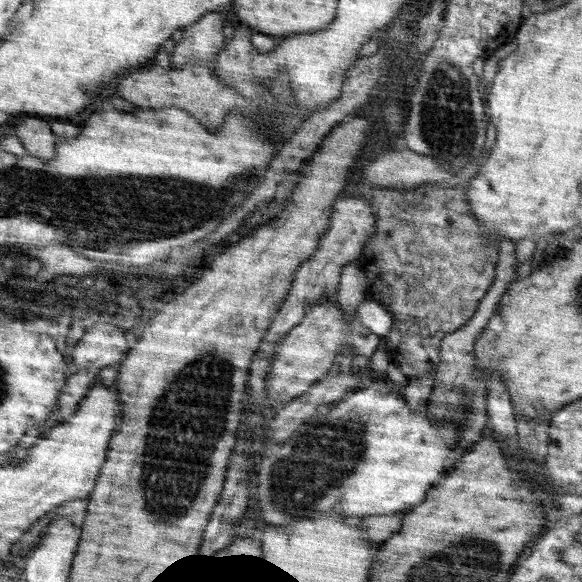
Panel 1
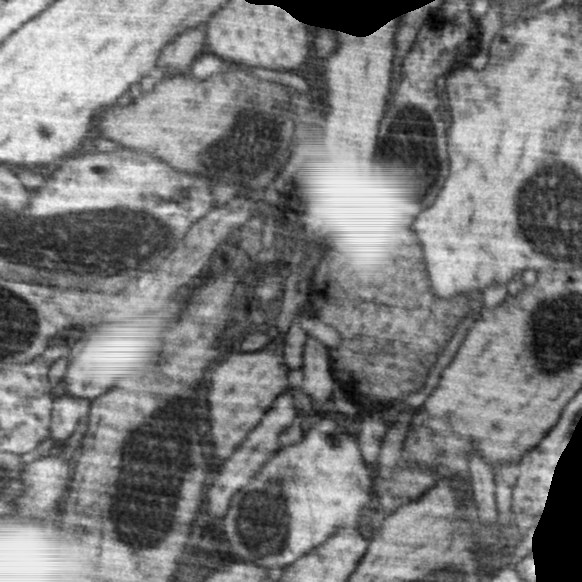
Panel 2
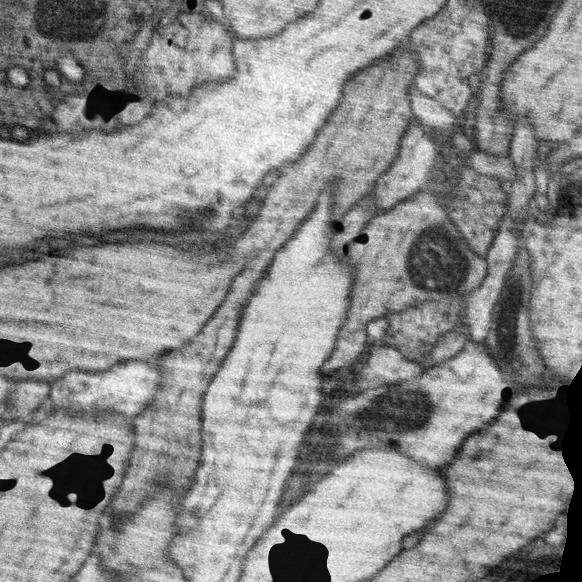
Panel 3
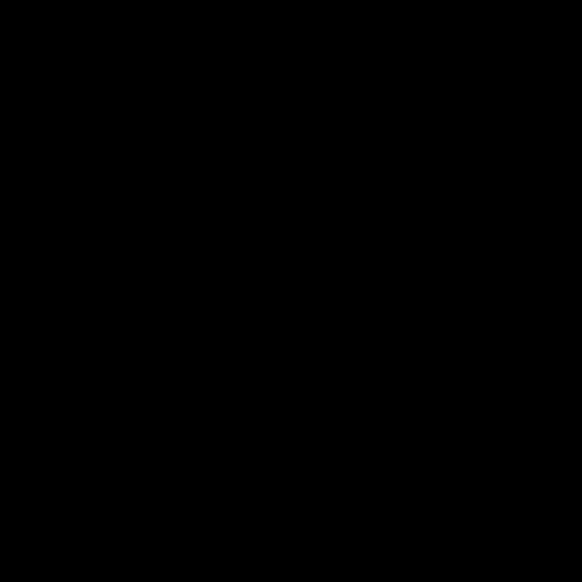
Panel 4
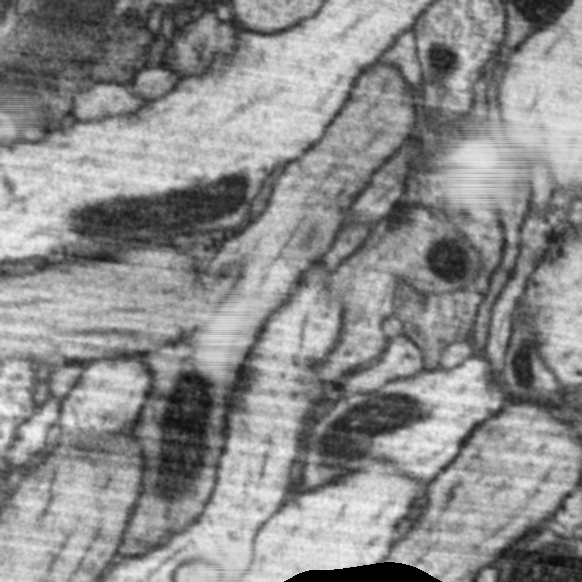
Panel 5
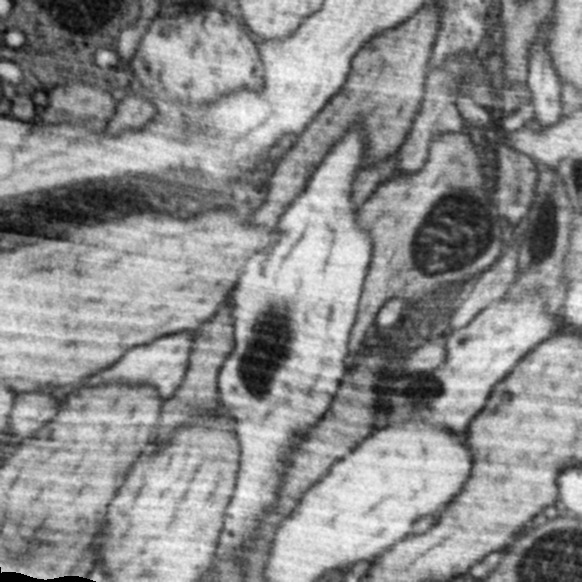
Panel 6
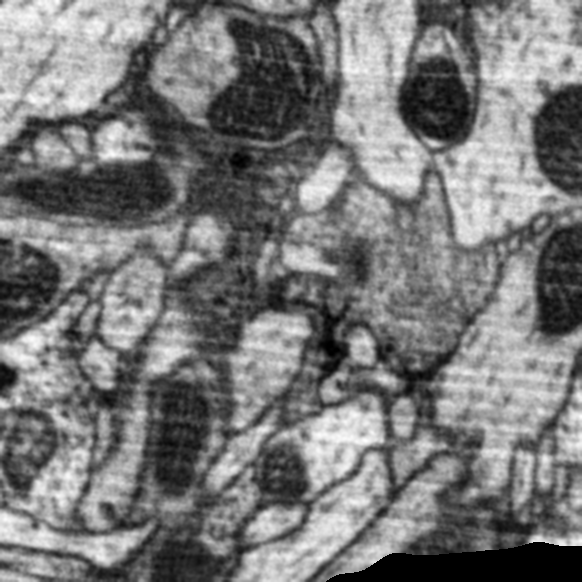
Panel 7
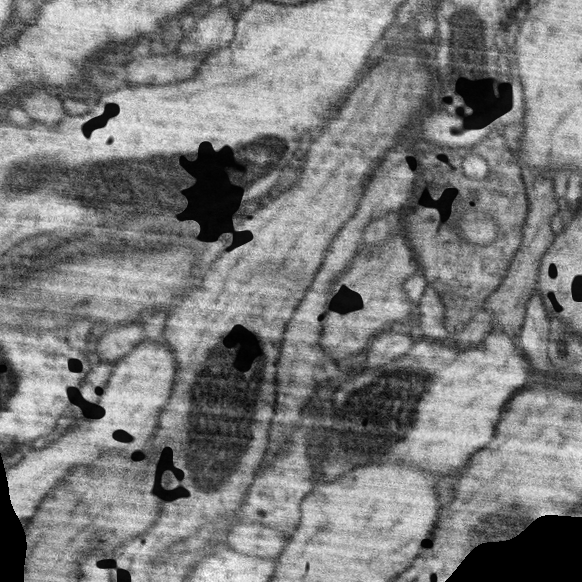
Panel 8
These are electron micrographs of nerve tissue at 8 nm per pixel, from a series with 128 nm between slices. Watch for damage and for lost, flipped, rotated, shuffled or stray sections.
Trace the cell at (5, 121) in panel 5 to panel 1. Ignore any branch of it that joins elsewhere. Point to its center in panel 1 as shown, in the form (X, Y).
(36, 135)

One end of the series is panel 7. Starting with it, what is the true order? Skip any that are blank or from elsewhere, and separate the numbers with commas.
7, 2, 1, 8, 5, 3, 6

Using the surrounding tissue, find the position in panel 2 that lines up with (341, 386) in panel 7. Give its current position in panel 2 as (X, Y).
(299, 433)

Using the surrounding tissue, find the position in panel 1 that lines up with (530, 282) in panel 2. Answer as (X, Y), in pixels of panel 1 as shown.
(564, 258)

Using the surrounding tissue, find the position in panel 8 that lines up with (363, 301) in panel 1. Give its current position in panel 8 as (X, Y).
(393, 266)

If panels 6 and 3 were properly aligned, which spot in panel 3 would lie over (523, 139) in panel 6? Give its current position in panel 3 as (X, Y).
(506, 163)

